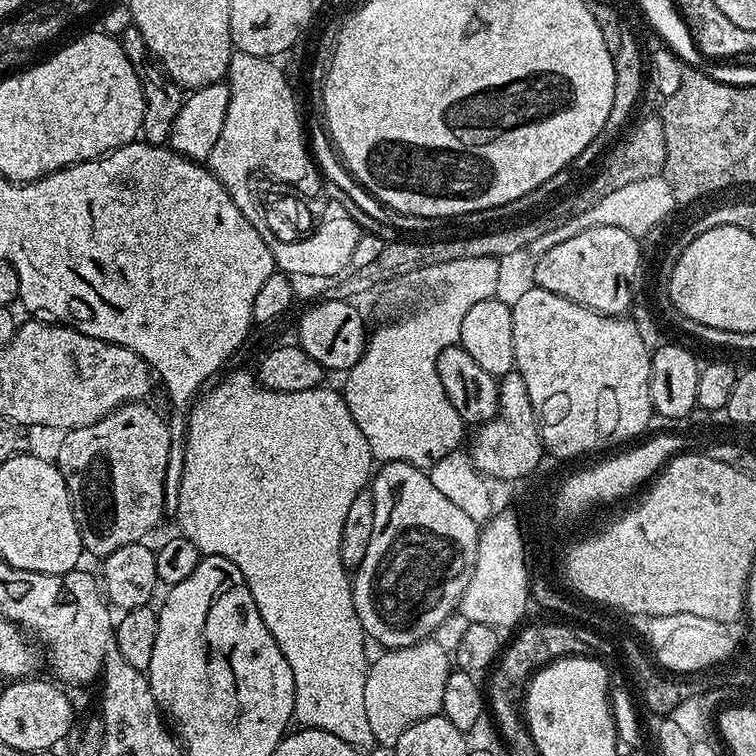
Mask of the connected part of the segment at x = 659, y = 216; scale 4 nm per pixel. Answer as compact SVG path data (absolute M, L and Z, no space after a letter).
M652 175L639 182L632 182L629 186L622 186L621 189L614 190L613 193L600 199L590 210L586 210L582 214L574 214L574 218L566 218L566 222L562 222L562 226L554 226L554 230L547 231L546 234L535 239L528 246L527 251L533 257L541 256L546 254L546 250L566 242L566 238L574 238L574 234L582 234L582 230L590 230L594 226L618 226L632 236L644 238L647 232L654 231L668 214L673 209L675 210L676 205L673 190L663 175Z

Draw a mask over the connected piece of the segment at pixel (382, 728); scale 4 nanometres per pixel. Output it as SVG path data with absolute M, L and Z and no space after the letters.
M429 638L414 646L390 648L371 661L366 678L366 718L370 721L370 730L374 730L377 745L395 749L398 738L402 738L414 722L441 715L446 678L453 672L454 664L449 649L447 652L438 641Z

